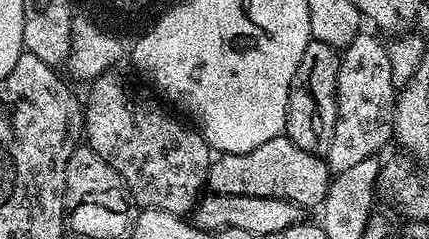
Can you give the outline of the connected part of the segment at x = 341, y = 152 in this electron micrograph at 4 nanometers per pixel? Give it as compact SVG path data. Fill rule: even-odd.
M361 33L350 41L348 47L343 48L338 69L338 85L336 86L336 124L334 138L330 140L330 149L326 156L329 172L335 173L342 169L350 169L366 159L379 156L380 150L394 139L392 122L396 116L396 96L398 88L394 85L391 75L391 59L388 56L389 48L375 39L372 35Z

